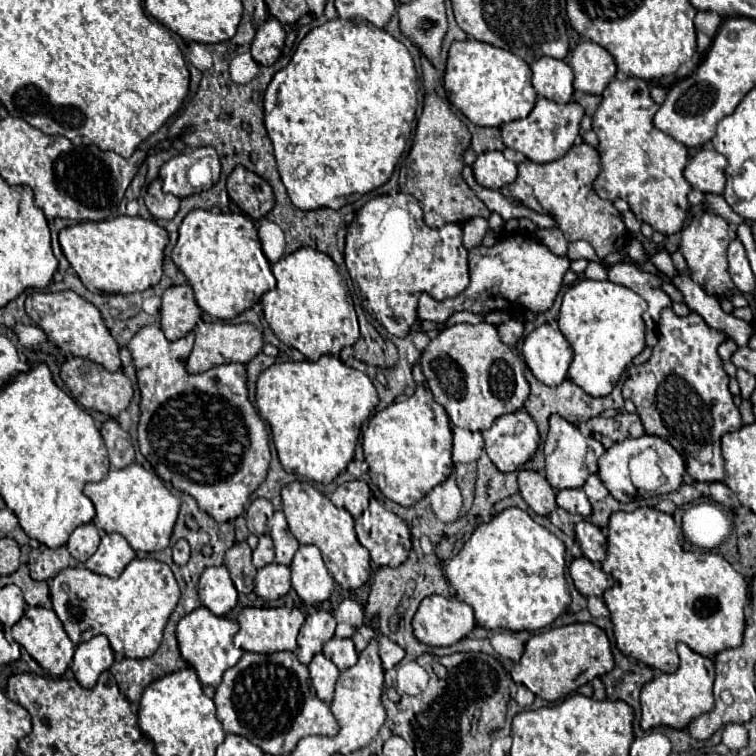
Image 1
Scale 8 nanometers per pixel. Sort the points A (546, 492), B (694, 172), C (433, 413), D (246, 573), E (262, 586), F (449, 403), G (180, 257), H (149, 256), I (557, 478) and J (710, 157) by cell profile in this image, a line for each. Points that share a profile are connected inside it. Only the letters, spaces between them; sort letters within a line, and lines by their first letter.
A
B J
C
D
E
F
G
H
I

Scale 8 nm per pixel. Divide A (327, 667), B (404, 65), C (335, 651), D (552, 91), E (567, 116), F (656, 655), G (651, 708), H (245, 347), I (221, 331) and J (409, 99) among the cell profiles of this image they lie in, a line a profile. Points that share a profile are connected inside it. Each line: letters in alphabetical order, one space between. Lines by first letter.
A
B J
C
D
E
F
G
H I

